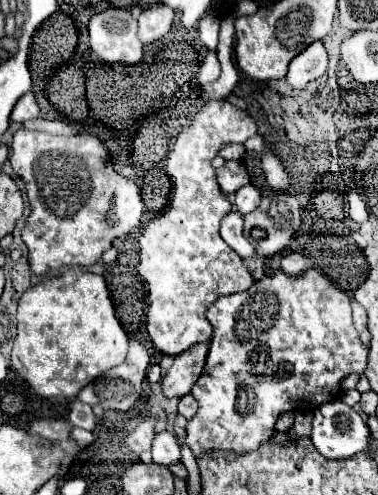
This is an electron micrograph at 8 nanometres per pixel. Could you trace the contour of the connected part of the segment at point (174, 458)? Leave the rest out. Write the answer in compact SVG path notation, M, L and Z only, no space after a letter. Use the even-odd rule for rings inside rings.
M168 431L156 433L154 443L152 443L152 457L154 457L154 463L166 465L166 467L178 463L182 455L180 455L180 445L176 437Z

